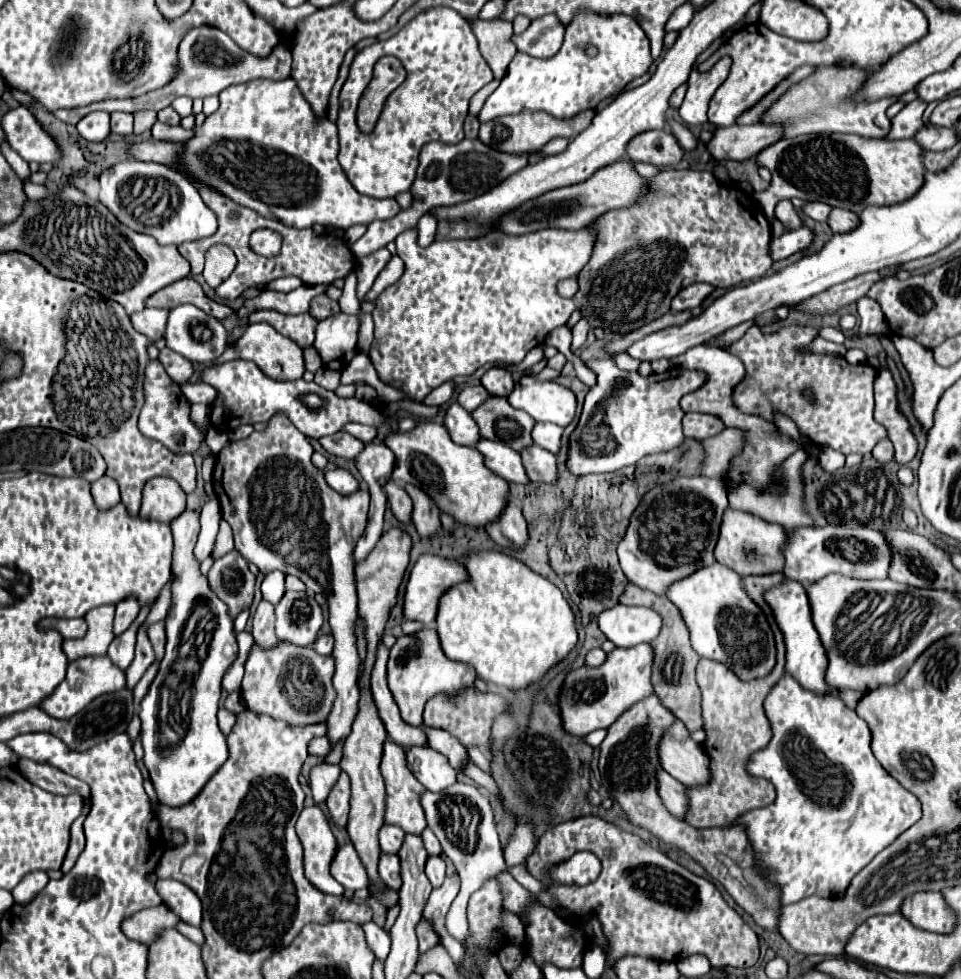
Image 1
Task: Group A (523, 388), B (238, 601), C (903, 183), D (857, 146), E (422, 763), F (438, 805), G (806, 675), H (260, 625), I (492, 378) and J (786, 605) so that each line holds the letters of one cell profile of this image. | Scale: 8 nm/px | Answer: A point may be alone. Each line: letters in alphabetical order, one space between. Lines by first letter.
A
B
C D
E
F
G J
H
I

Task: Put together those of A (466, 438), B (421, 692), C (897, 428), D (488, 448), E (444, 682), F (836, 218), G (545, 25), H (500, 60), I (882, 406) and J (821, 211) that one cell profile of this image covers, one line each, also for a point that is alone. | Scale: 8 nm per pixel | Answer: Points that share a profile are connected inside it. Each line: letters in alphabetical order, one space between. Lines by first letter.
A
B E
C I
D
F
G
H
J

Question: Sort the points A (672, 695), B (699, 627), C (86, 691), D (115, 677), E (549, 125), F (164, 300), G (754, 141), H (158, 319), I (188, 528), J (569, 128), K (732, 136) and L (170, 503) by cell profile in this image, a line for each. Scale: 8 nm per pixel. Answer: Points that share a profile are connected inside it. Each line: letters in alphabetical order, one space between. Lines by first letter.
A
B
C D
E J
F
G K
H
I
L

